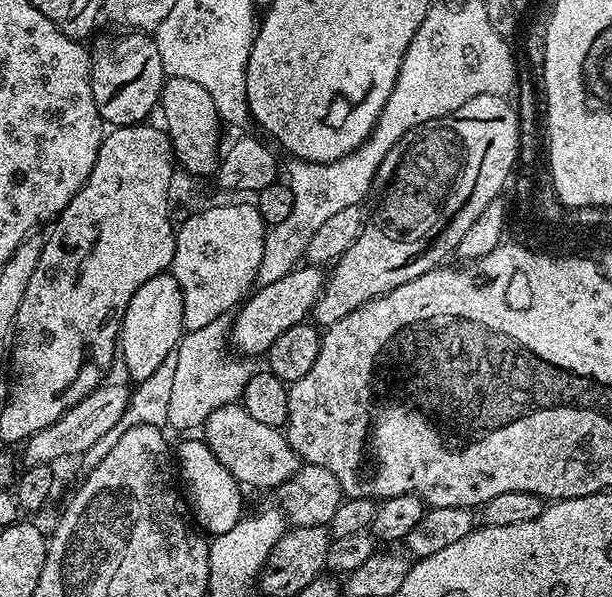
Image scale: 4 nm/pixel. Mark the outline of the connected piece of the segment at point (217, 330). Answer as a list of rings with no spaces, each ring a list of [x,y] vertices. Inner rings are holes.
[[[226,318],[213,321],[209,325],[205,325],[196,331],[187,331],[182,336],[177,351],[177,369],[174,370],[173,390],[170,392],[169,413],[167,422],[171,427],[175,426],[177,430],[183,431],[186,427],[198,428],[204,420],[209,417],[209,413],[213,413],[217,409],[221,409],[225,405],[236,402],[242,396],[246,387],[247,379],[252,374],[252,368],[247,368],[242,363],[244,360],[226,359],[223,356],[223,343],[228,342],[229,323]]]

